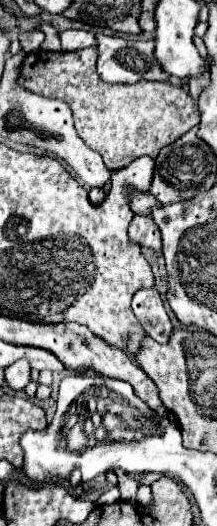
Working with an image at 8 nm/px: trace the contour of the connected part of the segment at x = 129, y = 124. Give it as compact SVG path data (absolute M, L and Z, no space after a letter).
M97 47L73 53L29 53L21 65L19 83L37 95L69 103L79 137L97 151L105 165L121 169L141 155L157 157L159 149L171 145L199 123L199 111L187 89L159 81L105 83L97 75Z

